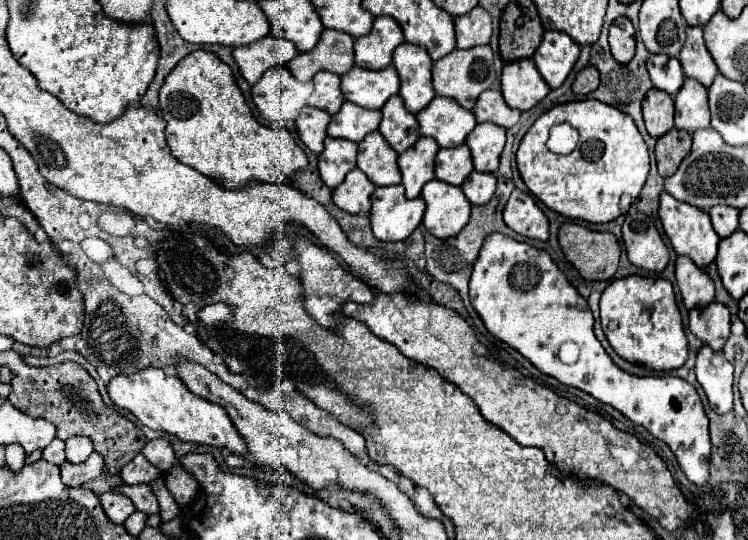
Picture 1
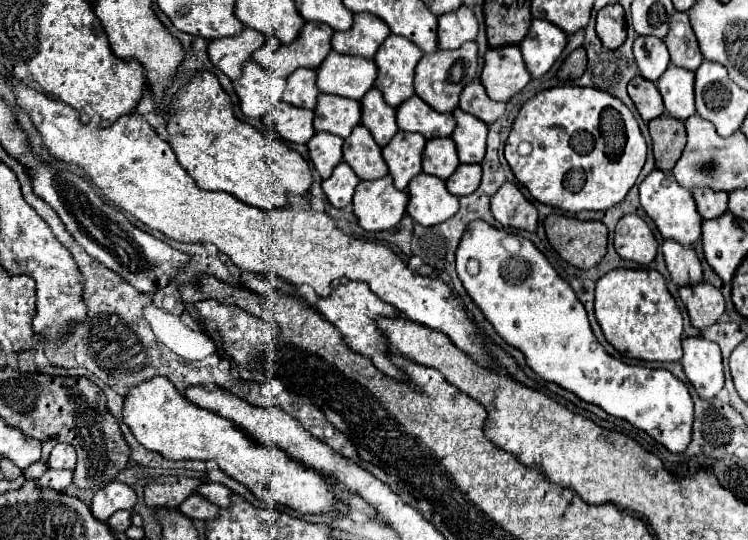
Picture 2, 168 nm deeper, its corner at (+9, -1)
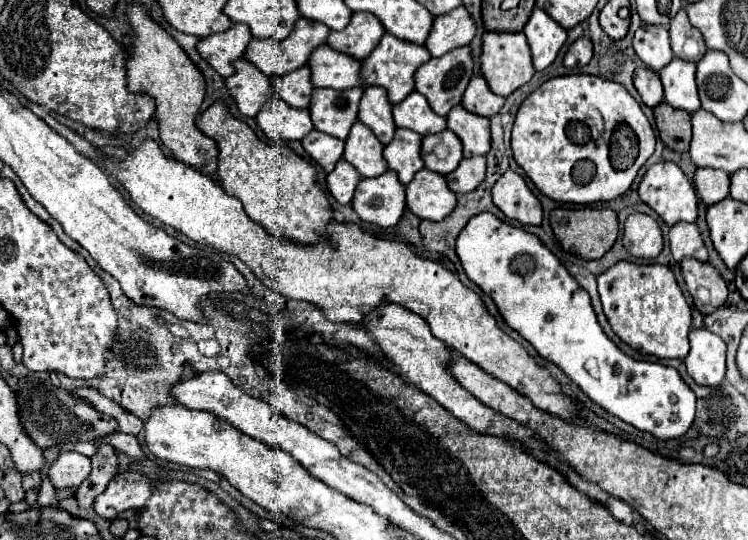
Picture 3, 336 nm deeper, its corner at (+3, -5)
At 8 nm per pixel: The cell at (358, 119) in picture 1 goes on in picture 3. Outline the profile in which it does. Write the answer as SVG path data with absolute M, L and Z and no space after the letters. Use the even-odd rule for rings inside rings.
M314 89L310 115L316 131L328 133L338 139L346 139L352 125L358 121L358 103L362 91L360 89Z

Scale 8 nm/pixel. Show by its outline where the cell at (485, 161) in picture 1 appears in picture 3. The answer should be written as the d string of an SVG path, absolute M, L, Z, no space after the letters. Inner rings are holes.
M456 105L448 117L448 129L458 135L464 145L464 157L488 155L490 147L490 121L480 115L464 111L462 105Z

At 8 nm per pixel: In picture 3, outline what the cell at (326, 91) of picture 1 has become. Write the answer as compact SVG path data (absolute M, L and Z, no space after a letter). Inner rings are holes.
M300 67L284 77L278 83L278 95L292 107L308 107L312 101L314 85L310 83L310 69Z

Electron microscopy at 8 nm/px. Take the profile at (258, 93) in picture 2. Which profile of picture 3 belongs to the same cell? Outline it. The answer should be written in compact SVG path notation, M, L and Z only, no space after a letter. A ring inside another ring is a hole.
M238 59L232 65L236 73L226 79L226 87L236 99L240 113L246 117L256 117L260 107L276 95L272 79L246 59Z

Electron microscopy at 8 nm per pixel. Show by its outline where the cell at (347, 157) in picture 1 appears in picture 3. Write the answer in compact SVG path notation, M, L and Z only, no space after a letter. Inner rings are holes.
M312 131L304 137L302 141L306 153L326 171L332 173L336 167L336 161L342 159L344 153L344 141L332 137L332 135L324 135L320 131Z

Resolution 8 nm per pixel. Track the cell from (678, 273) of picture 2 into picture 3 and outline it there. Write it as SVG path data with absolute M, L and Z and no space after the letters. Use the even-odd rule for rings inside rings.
M678 223L670 229L670 251L674 255L674 261L680 263L686 257L694 257L698 261L708 261L708 253L704 247L704 241L698 233L696 223Z

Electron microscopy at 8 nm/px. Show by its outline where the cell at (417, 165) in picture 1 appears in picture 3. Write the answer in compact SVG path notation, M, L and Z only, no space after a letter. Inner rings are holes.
M396 129L394 139L384 147L384 159L390 169L398 173L402 185L408 185L416 171L424 169L424 161L420 157L422 137L410 129Z

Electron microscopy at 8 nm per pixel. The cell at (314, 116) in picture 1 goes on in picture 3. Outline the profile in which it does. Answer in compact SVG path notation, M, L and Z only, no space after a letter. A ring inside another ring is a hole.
M278 95L262 107L256 117L260 129L272 139L284 141L302 141L304 135L314 131L308 109L296 109L284 103Z

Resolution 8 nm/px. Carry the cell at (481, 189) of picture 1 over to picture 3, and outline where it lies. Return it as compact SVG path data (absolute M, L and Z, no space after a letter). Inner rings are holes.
M470 157L464 159L456 171L448 173L446 181L454 193L468 193L474 191L484 181L484 175L486 175L486 159Z

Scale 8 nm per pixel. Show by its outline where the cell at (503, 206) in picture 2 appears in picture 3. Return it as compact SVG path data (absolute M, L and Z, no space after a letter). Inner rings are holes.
M506 171L492 189L496 207L508 217L522 225L540 225L542 207L536 195L528 189L526 181L514 171Z

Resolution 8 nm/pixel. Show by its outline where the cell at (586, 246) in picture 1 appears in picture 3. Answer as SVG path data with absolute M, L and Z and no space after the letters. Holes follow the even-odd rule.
M558 207L550 213L550 225L552 225L556 239L562 243L562 249L580 259L586 259L586 261L604 257L612 249L612 245L618 237L616 213L610 209L590 209L590 207L562 209L562 207Z

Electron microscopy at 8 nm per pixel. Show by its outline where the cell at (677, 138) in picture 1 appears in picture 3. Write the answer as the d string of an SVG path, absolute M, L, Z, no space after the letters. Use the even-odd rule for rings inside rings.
M660 103L654 109L654 119L664 145L676 153L686 153L692 137L690 115L686 111L670 107L668 103Z

